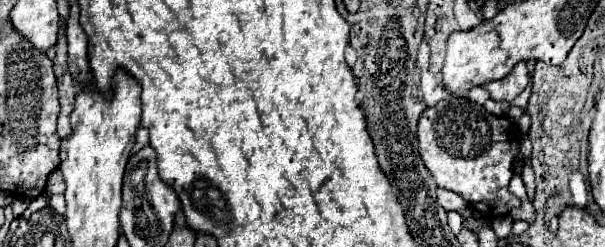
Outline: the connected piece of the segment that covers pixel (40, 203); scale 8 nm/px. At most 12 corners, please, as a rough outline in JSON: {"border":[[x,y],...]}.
{"border":[[43,193],[31,200],[22,217],[45,208],[48,200]]}

